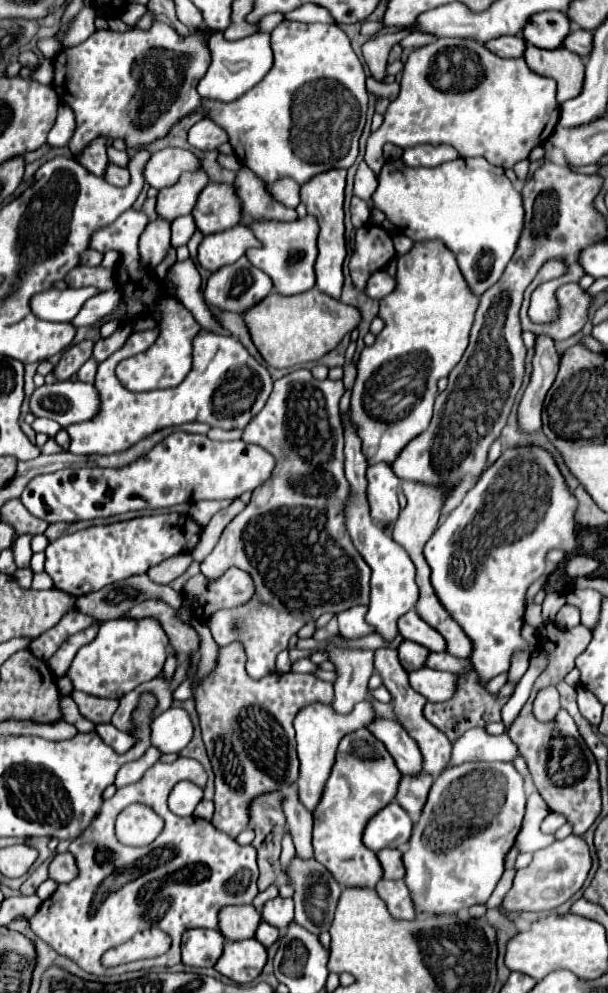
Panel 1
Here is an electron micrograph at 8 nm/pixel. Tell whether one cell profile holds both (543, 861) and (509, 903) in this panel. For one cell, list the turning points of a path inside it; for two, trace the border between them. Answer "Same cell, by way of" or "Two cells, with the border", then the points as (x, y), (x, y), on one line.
Same cell, by way of (526, 882)

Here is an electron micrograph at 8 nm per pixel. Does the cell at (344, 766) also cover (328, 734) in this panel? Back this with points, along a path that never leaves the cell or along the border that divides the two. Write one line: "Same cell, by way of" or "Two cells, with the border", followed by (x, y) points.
Two cells, with the border (320, 798), (330, 772), (332, 772), (333, 761), (336, 759), (337, 747), (341, 739), (354, 730), (365, 728)

